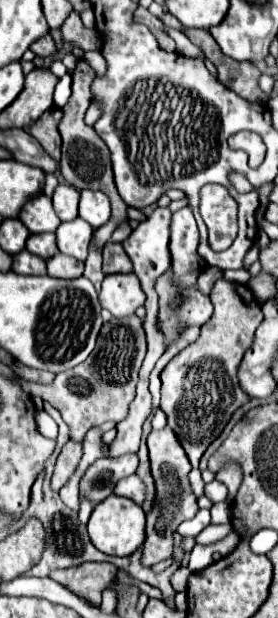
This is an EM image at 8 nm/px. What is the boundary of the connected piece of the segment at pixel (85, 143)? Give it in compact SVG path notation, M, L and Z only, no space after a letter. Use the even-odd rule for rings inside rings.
M82 58L76 62L76 68L72 72L72 96L68 100L68 104L62 108L64 116L62 116L62 122L60 122L60 136L62 136L62 160L60 160L60 172L64 176L64 180L74 186L76 190L84 190L86 188L94 188L94 190L102 190L110 202L112 202L112 218L110 218L110 224L104 224L102 228L96 230L96 244L98 248L102 248L118 222L126 220L126 204L124 200L118 196L116 192L116 186L114 186L114 176L112 176L112 164L110 164L110 152L108 148L104 146L102 138L96 136L94 128L86 126L84 124L84 112L92 100L92 92L90 92L90 84L94 82L94 70L88 66L88 62L84 62Z

